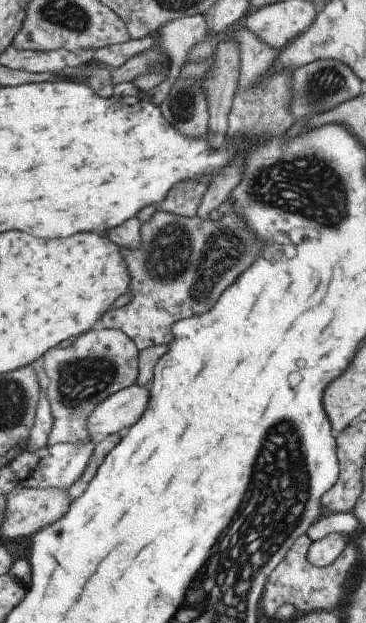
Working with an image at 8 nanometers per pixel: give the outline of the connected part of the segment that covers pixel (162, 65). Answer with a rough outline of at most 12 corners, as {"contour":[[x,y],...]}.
{"contour":[[153,46],[109,69],[113,86],[146,72],[168,73],[170,58]]}

